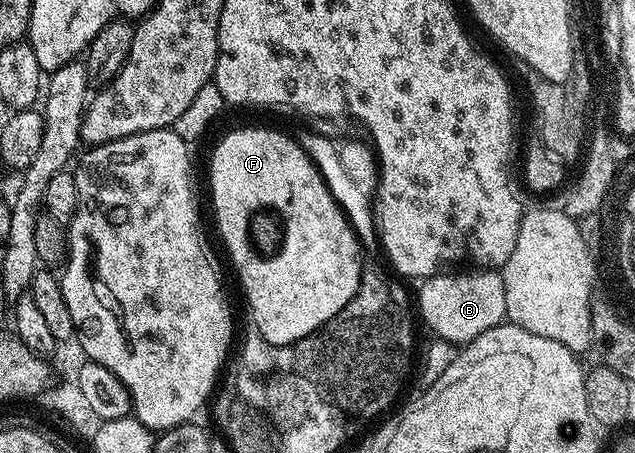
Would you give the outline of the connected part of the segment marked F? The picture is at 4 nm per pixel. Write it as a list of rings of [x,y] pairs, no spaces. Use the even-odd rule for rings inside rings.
[[[243,127],[240,131],[229,132],[211,155],[211,203],[215,206],[215,223],[219,226],[219,235],[227,246],[227,255],[235,266],[235,275],[243,286],[243,295],[251,306],[250,322],[265,341],[273,345],[297,342],[301,337],[316,331],[321,324],[328,323],[357,293],[359,281],[363,277],[365,255],[359,252],[359,239],[351,228],[354,227],[352,220],[348,219],[338,201],[331,196],[323,175],[291,135],[282,135],[267,127]]]

